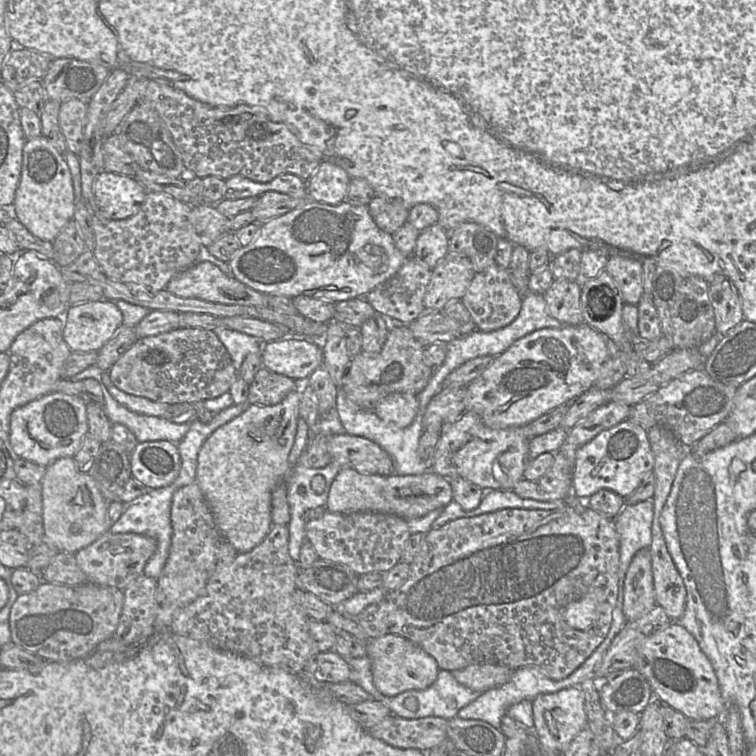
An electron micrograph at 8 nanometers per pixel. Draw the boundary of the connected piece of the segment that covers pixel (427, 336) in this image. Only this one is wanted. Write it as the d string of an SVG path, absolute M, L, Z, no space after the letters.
M426 311L408 324L414 337L428 347L437 341L449 342L476 330L473 321L460 324L441 311Z

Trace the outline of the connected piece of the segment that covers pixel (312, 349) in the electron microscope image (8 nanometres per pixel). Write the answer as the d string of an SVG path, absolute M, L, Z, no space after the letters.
M288 336L264 343L261 358L266 369L304 383L323 363L323 352L317 339Z

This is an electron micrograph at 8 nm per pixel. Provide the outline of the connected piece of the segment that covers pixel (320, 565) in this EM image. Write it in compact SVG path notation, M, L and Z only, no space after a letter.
M316 560L309 568L299 568L296 588L312 593L323 602L335 607L358 593L357 575L350 567L325 560Z

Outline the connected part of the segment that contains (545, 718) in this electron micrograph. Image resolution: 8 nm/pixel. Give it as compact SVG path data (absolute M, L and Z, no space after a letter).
M579 686L561 689L554 693L540 694L533 700L534 729L542 750L561 751L587 726L585 696Z

